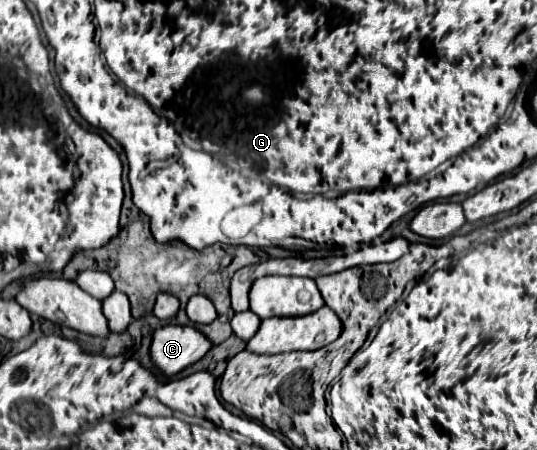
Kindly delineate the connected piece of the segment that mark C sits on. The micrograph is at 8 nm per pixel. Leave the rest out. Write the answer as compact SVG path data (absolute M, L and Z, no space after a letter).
M171 323L153 331L149 355L157 369L165 375L175 375L199 361L211 347L211 341L195 327Z

